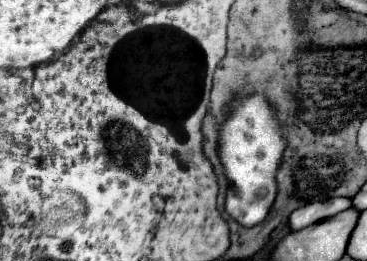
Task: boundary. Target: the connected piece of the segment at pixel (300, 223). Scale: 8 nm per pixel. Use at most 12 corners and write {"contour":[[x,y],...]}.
{"contour":[[329,197],[291,213],[291,231],[305,229],[351,207],[349,197]]}

